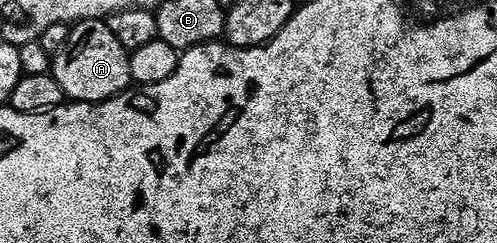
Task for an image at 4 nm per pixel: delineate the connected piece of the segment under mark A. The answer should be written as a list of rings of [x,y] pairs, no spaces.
[[[103,18],[75,23],[69,29],[66,44],[54,55],[50,73],[62,84],[65,99],[73,102],[107,102],[133,85],[130,76],[130,52],[118,44]]]

